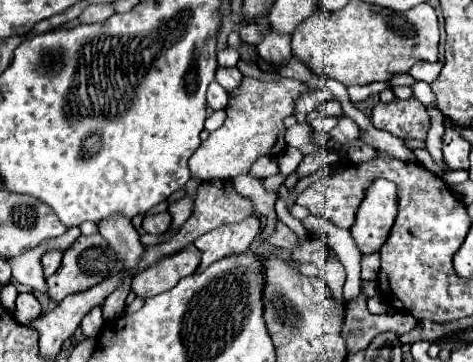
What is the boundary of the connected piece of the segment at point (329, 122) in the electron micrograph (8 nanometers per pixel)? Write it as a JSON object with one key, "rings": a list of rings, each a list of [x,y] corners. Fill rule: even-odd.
{"rings":[[[321,115],[319,119],[315,119],[315,129],[317,129],[319,133],[329,133],[329,131],[335,127],[335,121],[337,121],[337,117]]]}

